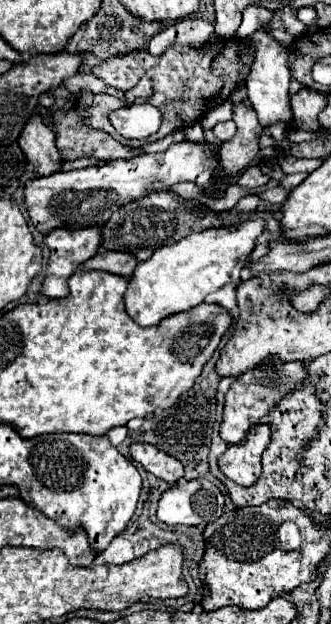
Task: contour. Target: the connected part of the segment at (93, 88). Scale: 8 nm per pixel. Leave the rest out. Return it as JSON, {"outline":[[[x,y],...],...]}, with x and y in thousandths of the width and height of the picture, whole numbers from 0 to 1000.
{"outline":[[[230,117],[193,128],[190,136],[221,151],[236,151],[245,143],[263,143],[281,151],[314,149],[326,136],[278,119]]]}

